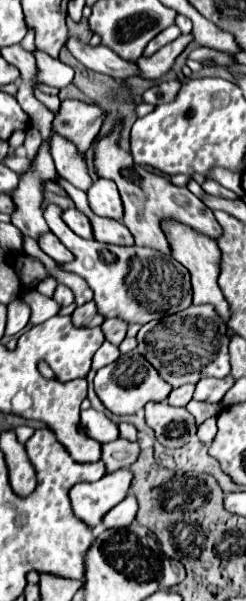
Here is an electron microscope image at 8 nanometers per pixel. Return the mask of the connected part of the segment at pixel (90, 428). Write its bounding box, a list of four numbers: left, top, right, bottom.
[80,409,118,443]

